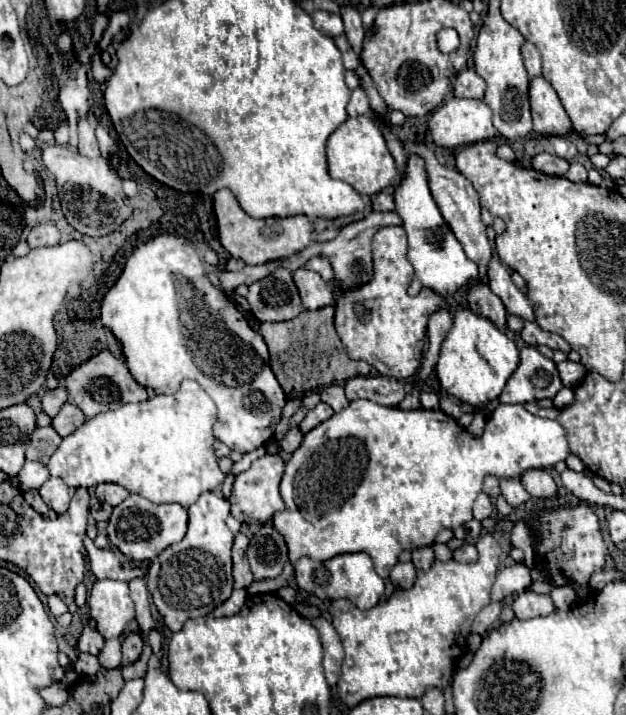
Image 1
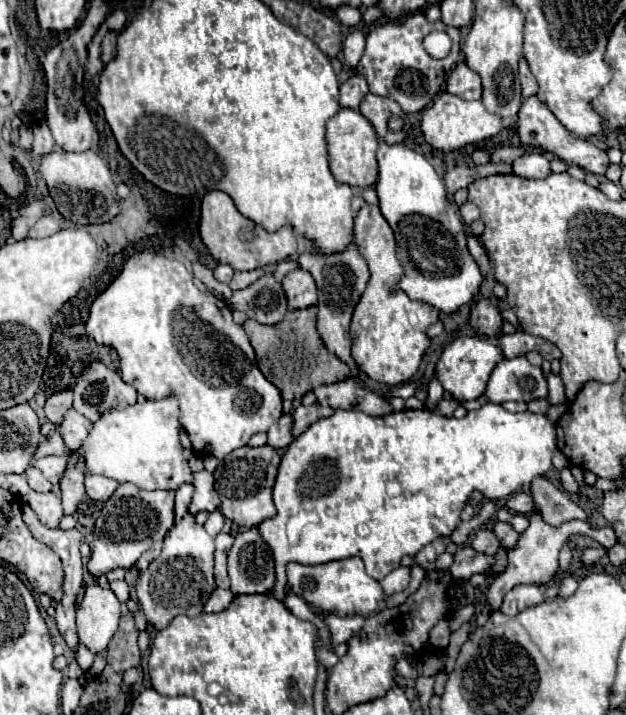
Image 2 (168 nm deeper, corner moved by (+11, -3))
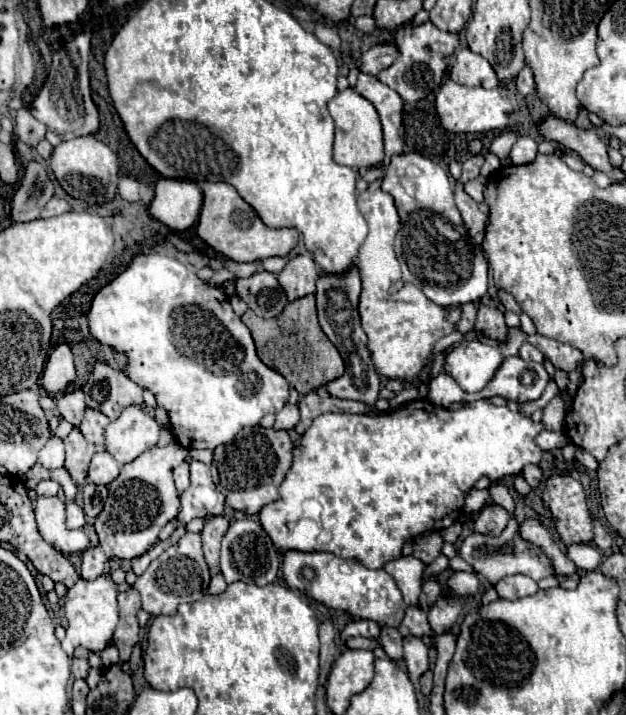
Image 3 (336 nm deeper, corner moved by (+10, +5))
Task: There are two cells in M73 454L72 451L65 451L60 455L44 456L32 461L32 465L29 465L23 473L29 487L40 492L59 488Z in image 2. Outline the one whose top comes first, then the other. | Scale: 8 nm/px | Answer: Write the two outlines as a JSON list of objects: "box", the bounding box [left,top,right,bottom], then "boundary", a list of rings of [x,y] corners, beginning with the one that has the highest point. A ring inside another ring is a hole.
[{"box":[32,451,73,489],"boundary":[[[65,451],[60,455],[44,456],[44,458],[32,461],[32,466],[38,468],[52,487],[57,489],[59,488],[61,478],[63,478],[68,468],[68,464],[72,461],[73,454],[72,451]]]},{"box":[23,465,54,492],"boundary":[[[29,465],[23,475],[29,487],[35,489],[35,491],[46,492],[54,490],[50,482],[43,476],[43,473],[35,466]]]}]

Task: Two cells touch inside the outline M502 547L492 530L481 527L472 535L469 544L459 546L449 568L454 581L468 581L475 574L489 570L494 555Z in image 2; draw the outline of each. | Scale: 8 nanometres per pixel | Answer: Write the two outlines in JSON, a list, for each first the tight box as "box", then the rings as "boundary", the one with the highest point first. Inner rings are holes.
[{"box":[469,527,502,556],"boundary":[[[481,527],[472,535],[469,545],[471,545],[476,552],[489,556],[495,555],[499,547],[502,547],[495,533],[485,527]]]},{"box":[449,544,494,581],"boundary":[[[466,544],[458,547],[449,570],[454,581],[468,581],[475,574],[489,570],[493,562],[494,555],[481,554],[473,550],[471,545]]]}]

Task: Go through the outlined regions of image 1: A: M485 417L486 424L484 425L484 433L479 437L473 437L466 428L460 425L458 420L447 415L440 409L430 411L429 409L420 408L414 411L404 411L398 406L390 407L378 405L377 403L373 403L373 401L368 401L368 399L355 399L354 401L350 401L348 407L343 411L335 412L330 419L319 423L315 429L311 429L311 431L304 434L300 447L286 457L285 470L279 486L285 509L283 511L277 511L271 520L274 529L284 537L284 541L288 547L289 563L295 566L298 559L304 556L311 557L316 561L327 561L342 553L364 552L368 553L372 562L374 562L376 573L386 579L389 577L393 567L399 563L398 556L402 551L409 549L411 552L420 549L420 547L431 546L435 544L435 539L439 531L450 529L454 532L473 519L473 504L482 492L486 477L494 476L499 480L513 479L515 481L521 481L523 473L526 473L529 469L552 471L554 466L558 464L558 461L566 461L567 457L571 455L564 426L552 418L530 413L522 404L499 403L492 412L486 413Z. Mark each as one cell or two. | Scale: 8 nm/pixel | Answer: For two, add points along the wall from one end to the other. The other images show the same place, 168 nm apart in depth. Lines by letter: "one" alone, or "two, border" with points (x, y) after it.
A: one

